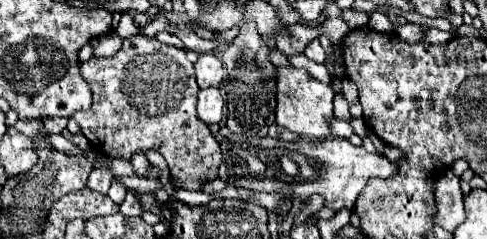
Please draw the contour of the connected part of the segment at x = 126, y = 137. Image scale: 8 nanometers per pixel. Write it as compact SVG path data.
M136 35L124 39L122 49L114 57L92 57L90 61L80 63L80 73L92 89L92 107L88 111L74 113L72 117L80 125L94 151L110 157L130 159L134 153L156 149L166 159L170 175L176 179L180 189L200 191L206 179L216 177L218 165L222 163L222 151L210 129L196 117L198 85L194 65L188 61L184 49L164 45L154 37Z

